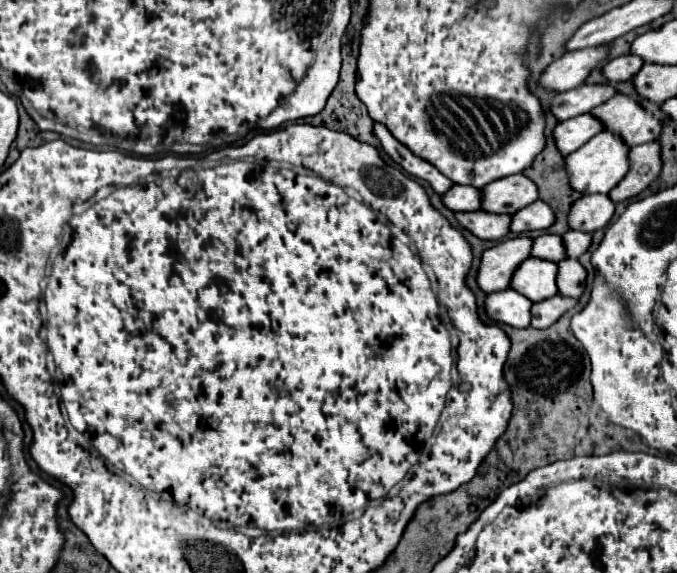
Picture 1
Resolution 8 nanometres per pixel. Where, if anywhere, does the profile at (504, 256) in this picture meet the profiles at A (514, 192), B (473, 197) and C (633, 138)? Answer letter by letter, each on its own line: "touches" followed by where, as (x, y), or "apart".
A: apart
B: apart
C: apart

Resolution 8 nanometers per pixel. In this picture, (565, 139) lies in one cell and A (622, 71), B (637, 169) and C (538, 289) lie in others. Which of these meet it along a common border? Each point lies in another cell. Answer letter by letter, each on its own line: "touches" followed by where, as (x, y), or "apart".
A: apart
B: apart
C: apart

